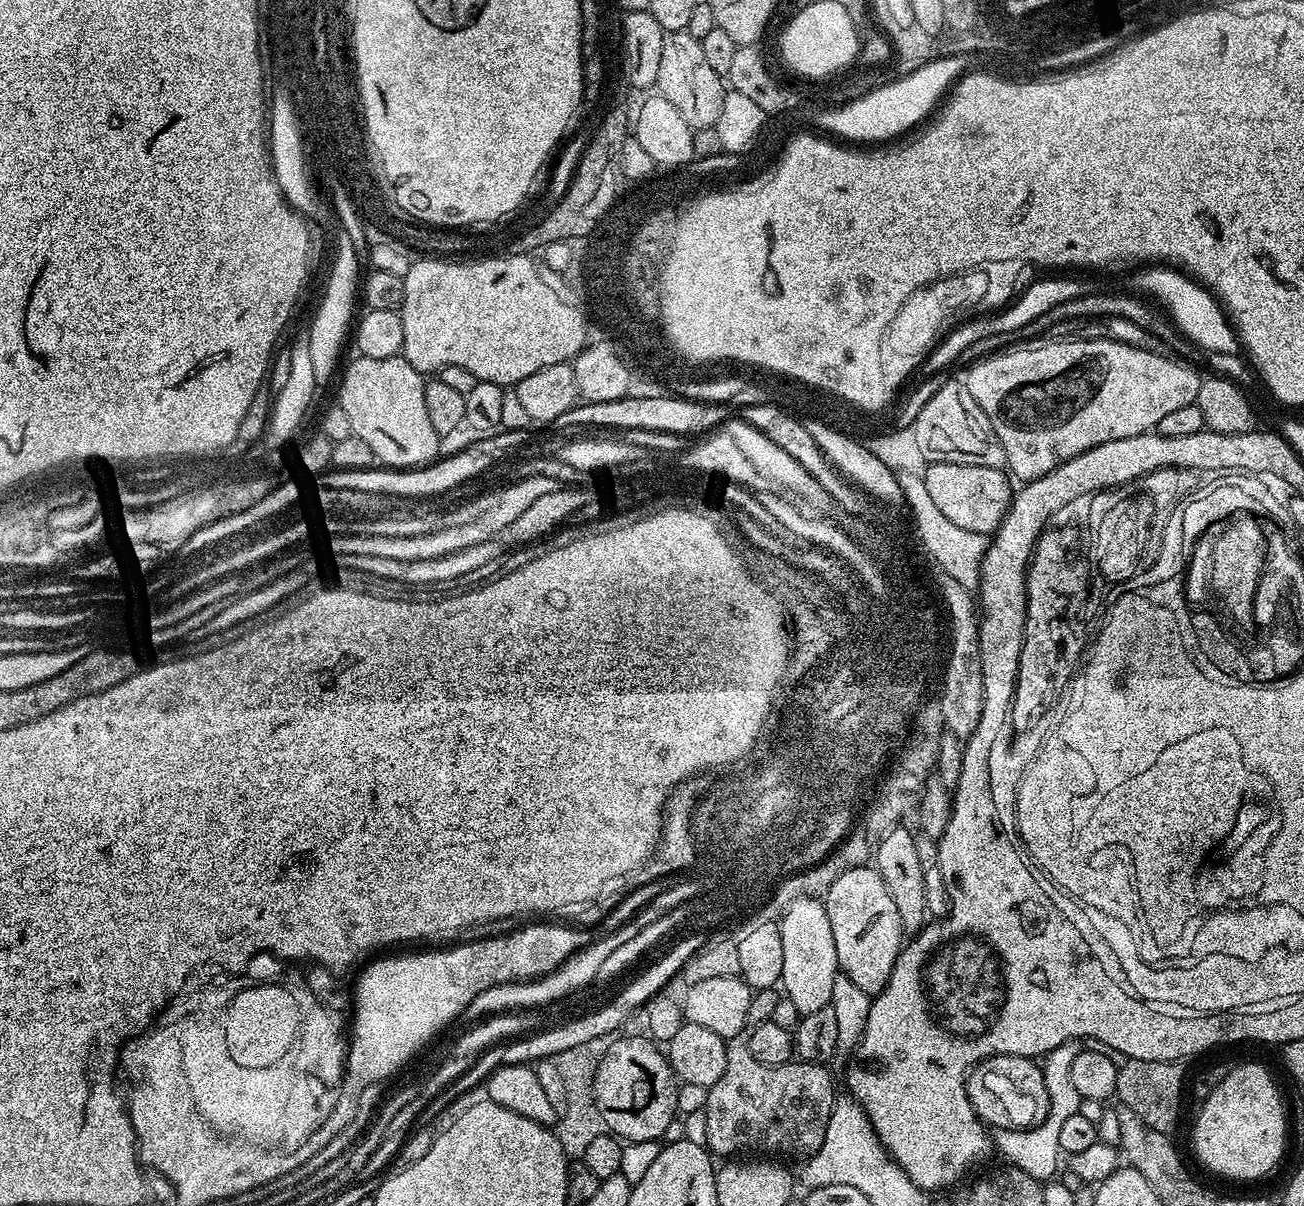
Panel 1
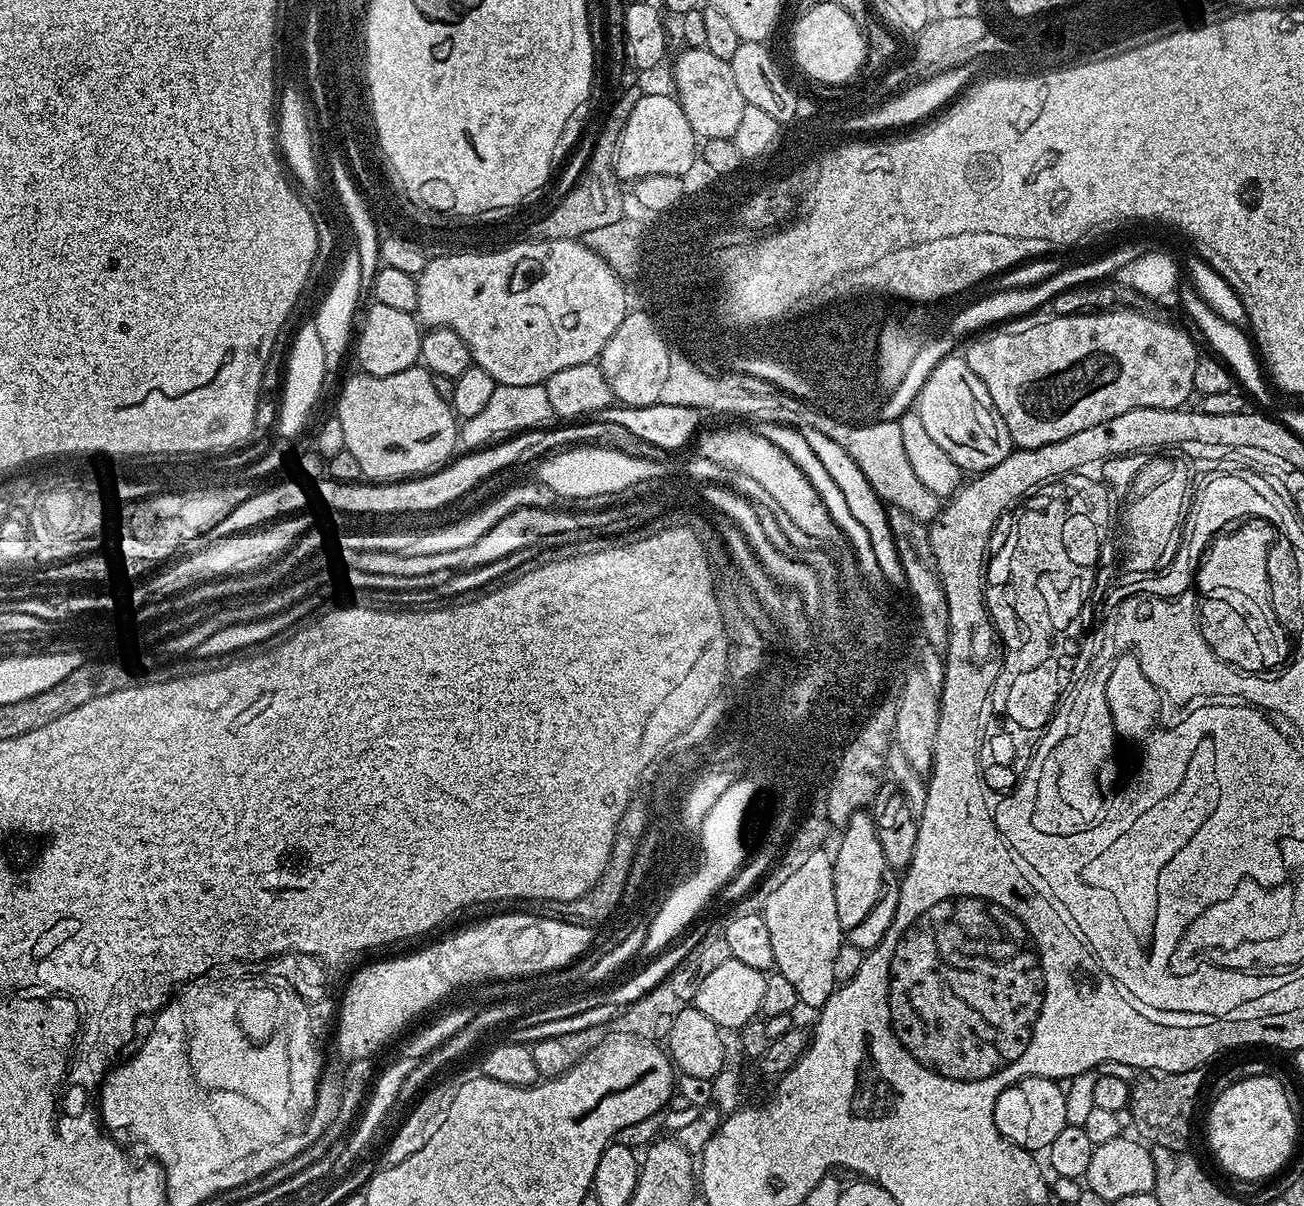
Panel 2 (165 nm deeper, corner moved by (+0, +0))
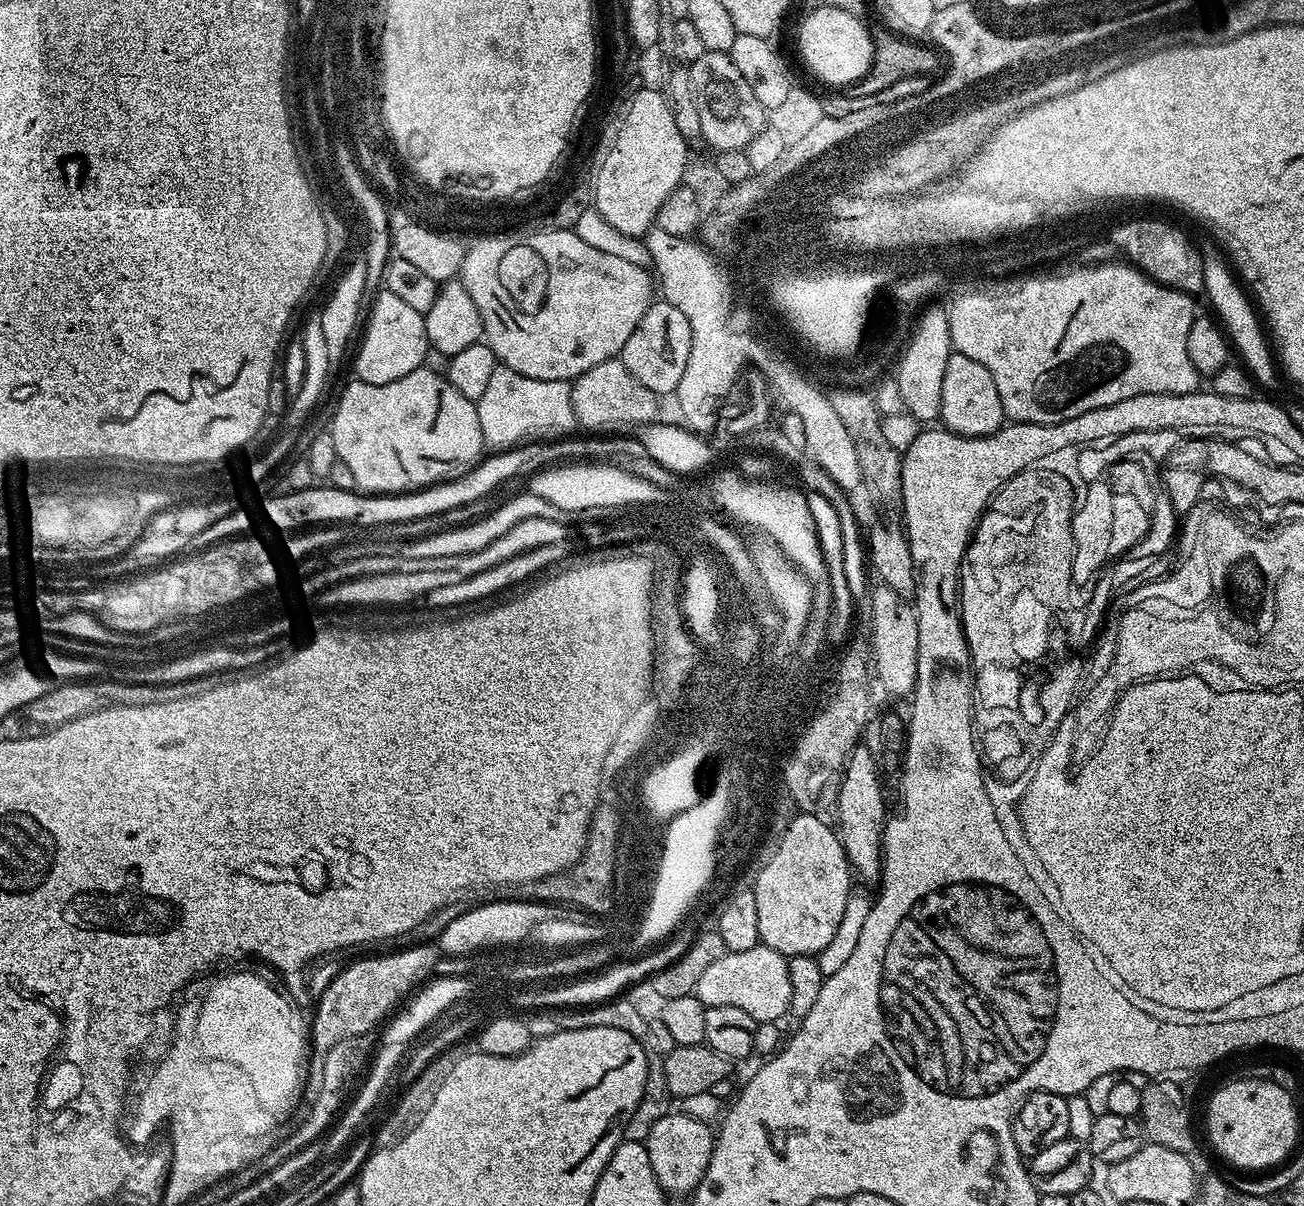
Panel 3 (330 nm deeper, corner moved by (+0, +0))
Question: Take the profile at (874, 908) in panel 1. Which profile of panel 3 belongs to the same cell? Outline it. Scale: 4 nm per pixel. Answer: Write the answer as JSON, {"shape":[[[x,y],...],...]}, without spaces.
{"shape":[[[857,746],[848,753],[844,770],[840,777],[840,792],[836,795],[834,813],[840,819],[838,835],[849,865],[857,877],[879,881],[884,846],[884,792],[880,789],[878,762],[870,754],[867,746]]]}

